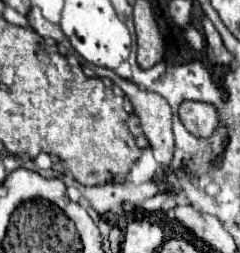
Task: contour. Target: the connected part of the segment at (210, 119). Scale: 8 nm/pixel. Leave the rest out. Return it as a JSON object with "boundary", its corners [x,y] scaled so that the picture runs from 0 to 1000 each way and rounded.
{"boundary":[[[779,399],[746,423],[746,462],[771,510],[838,549],[871,549],[913,494],[913,439],[871,407]]]}

